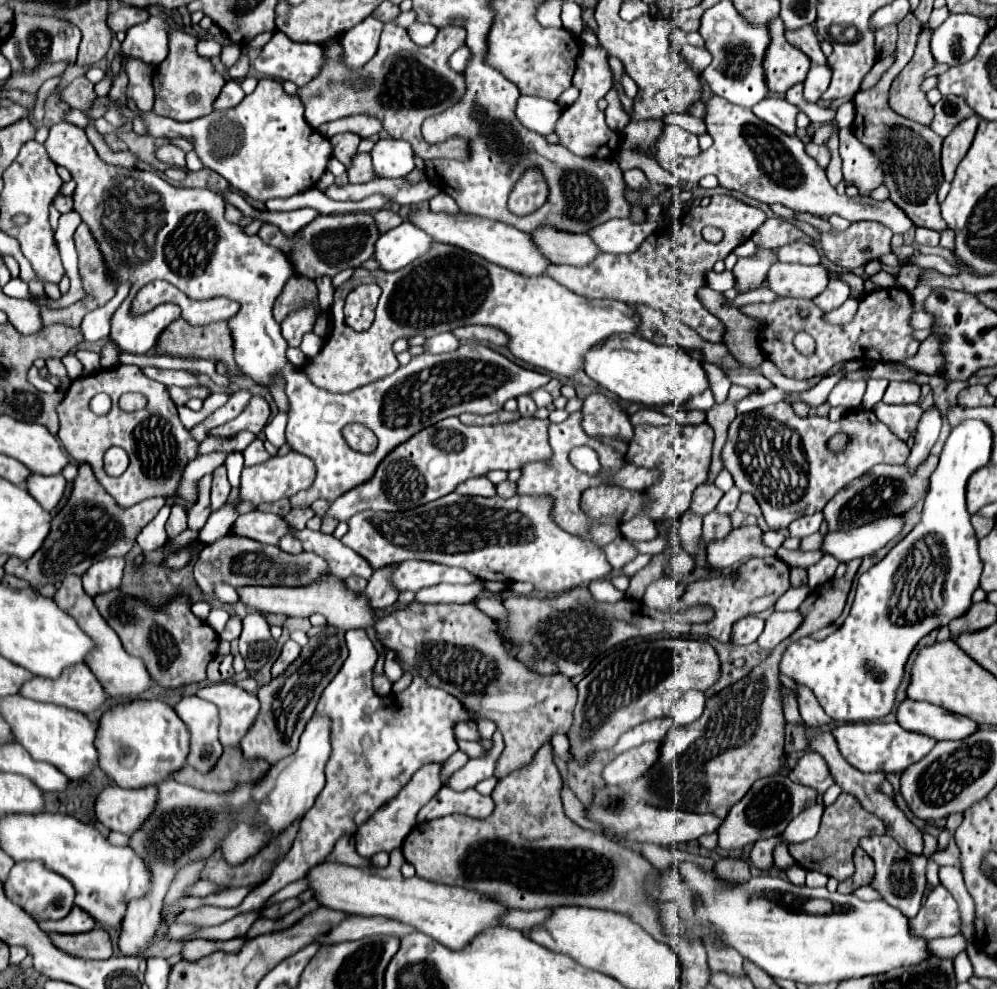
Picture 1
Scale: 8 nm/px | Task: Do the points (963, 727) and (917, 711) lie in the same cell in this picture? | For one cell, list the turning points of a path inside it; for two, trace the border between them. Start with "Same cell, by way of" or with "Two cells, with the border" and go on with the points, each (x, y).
Same cell, by way of (940, 722)

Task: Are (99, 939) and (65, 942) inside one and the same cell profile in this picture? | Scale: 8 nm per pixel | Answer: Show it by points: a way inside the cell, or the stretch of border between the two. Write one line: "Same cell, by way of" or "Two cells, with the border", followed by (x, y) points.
Same cell, by way of (82, 945)

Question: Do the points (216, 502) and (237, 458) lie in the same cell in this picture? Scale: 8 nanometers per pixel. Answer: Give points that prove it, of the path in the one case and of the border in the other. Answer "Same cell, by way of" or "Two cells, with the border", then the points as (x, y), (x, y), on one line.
Two cells, with the border (223, 465), (226, 467), (228, 480), (232, 488)

